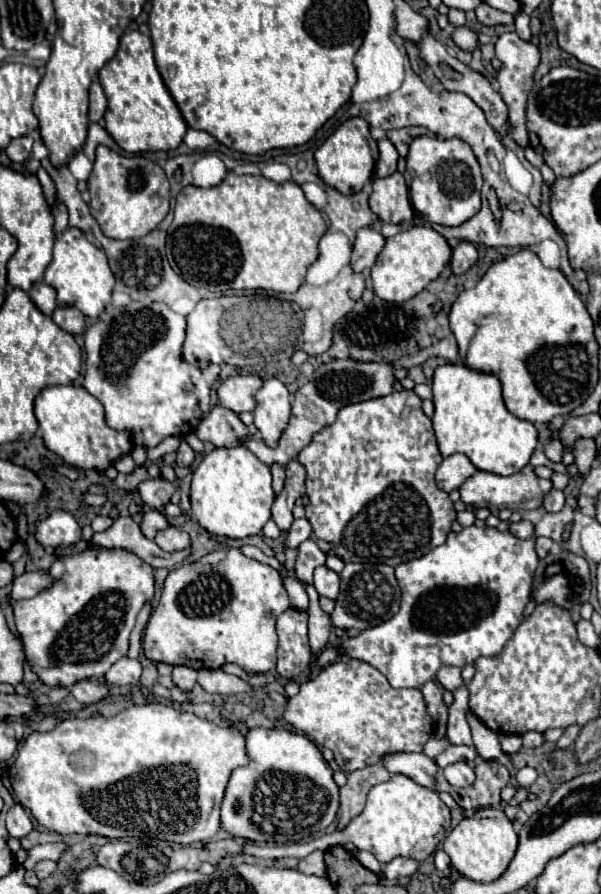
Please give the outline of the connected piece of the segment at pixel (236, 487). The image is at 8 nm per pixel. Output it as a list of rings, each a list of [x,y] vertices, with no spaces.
[[[218,447],[204,455],[192,473],[192,515],[210,533],[230,539],[260,535],[270,519],[274,503],[270,467],[264,465],[248,447]]]

